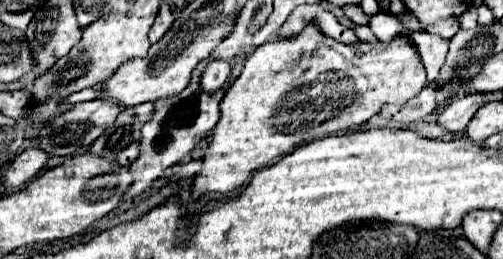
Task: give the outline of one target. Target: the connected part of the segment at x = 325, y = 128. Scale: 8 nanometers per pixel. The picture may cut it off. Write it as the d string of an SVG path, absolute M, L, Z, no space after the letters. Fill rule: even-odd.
M307 24L297 36L291 38L279 38L275 34L271 42L255 48L239 78L225 92L219 106L219 126L213 130L213 140L205 152L201 172L195 176L193 198L199 198L203 192L231 192L243 186L253 170L273 164L273 154L289 152L295 146L329 134L331 130L347 130L363 124L375 116L383 104L405 104L409 98L415 98L425 84L425 66L415 44L405 34L397 34L389 42L377 40L375 44L363 40L357 44L341 44L325 36L315 24Z

